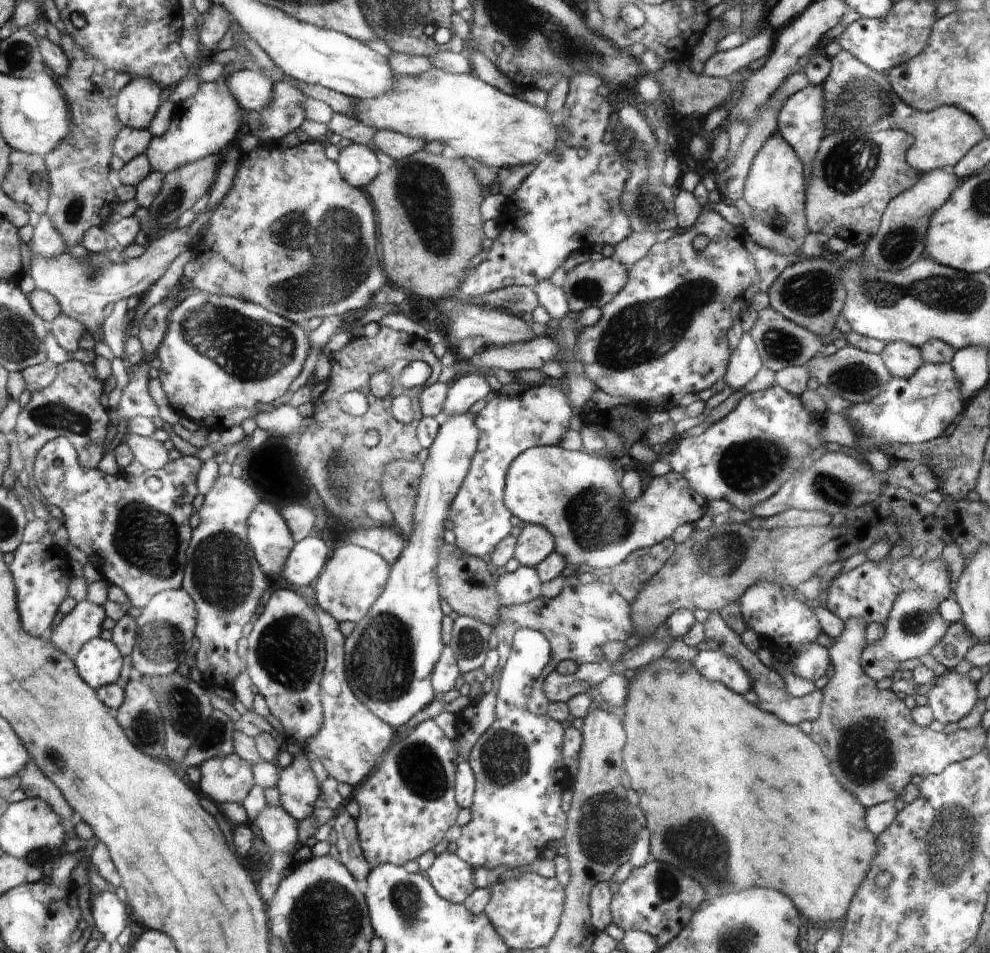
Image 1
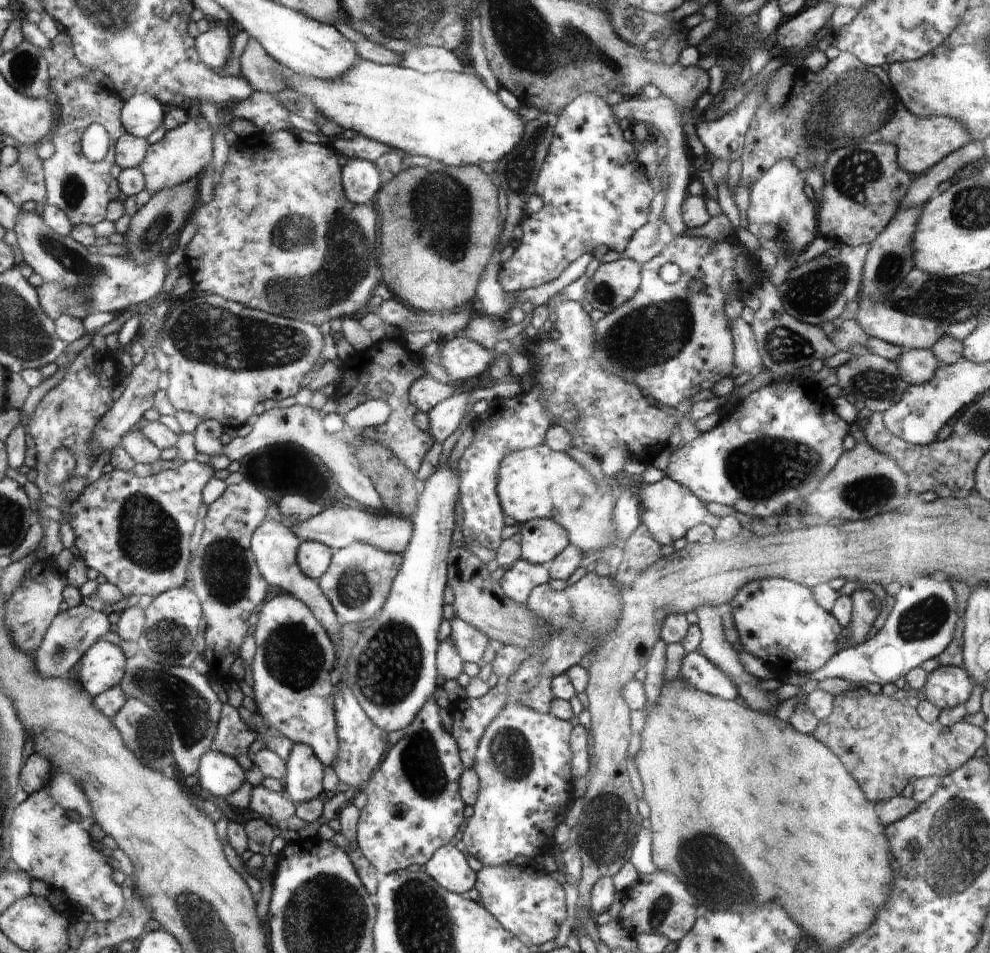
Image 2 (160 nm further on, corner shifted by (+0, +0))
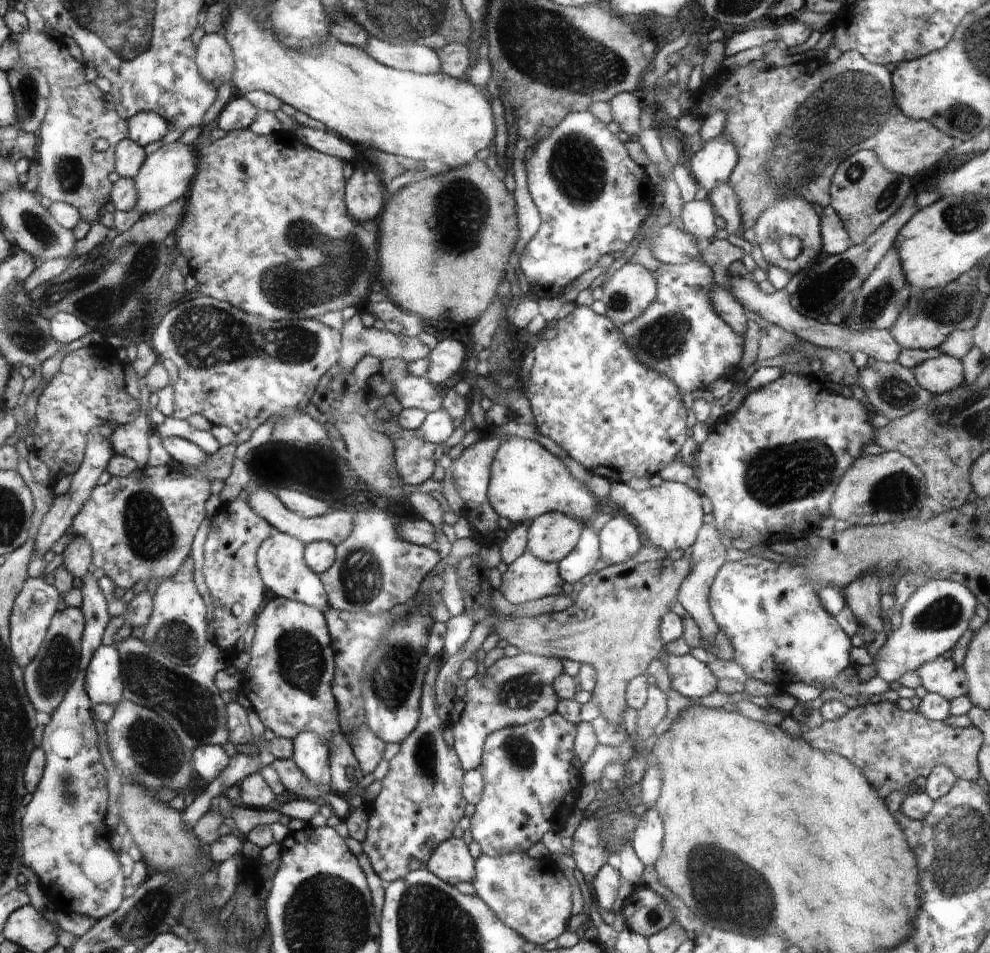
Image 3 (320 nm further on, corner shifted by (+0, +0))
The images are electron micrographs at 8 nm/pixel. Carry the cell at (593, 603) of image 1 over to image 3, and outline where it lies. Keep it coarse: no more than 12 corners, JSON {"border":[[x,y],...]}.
{"border":[[522,652],[449,714],[464,770],[492,733],[558,714],[559,657]]}

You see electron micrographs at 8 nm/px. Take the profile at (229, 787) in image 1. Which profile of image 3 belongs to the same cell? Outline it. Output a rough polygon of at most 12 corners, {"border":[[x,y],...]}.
{"border":[[204,745],[191,752],[202,784],[228,766],[221,746]]}

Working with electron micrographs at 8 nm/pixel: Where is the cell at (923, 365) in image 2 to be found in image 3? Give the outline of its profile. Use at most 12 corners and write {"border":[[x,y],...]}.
{"border":[[944,354],[914,372],[935,396],[965,383],[962,361]]}

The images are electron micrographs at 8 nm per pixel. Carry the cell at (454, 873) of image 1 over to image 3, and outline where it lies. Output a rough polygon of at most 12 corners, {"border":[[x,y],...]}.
{"border":[[459,838],[440,844],[425,866],[452,886],[476,872]]}

